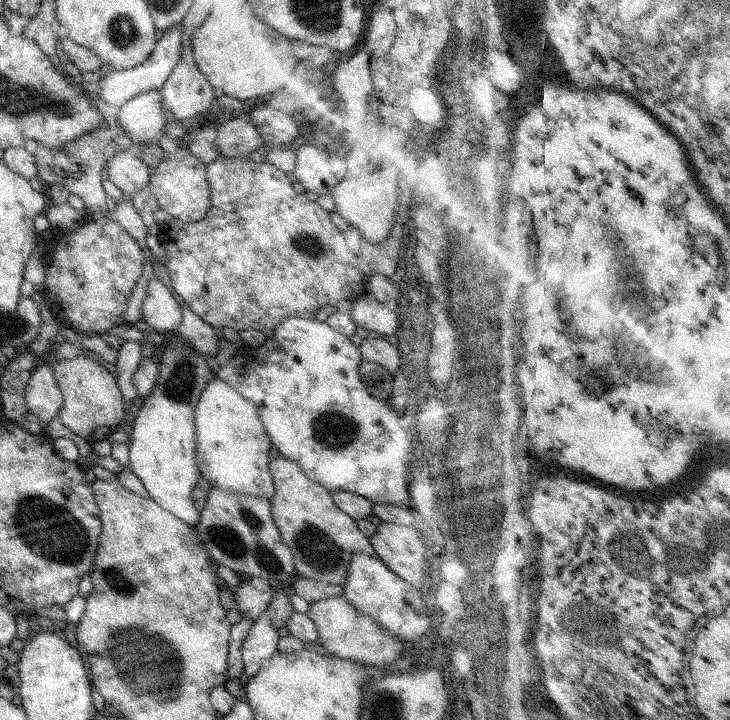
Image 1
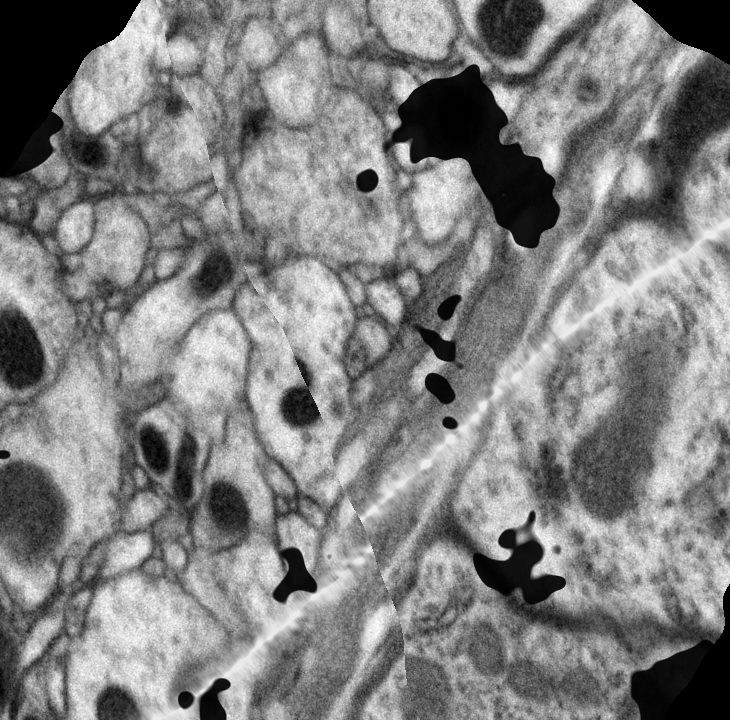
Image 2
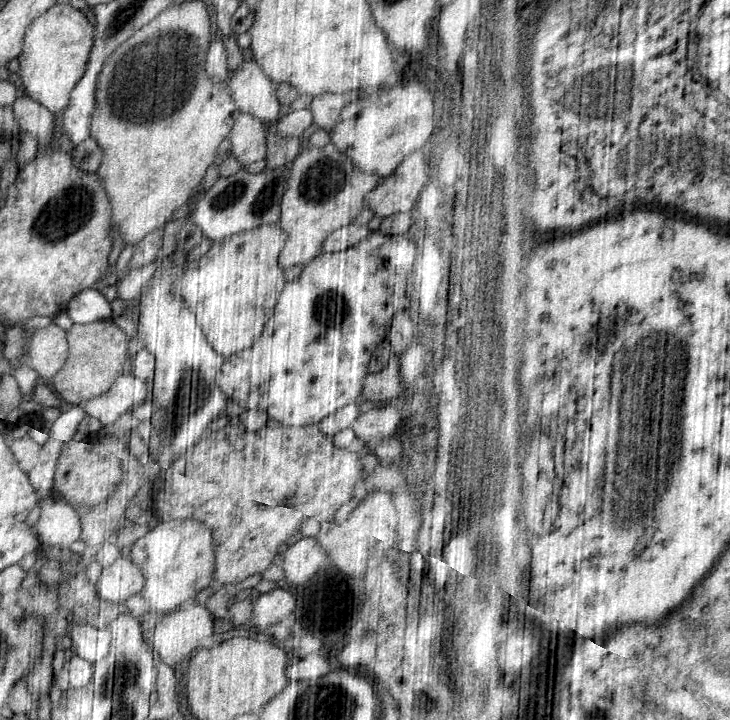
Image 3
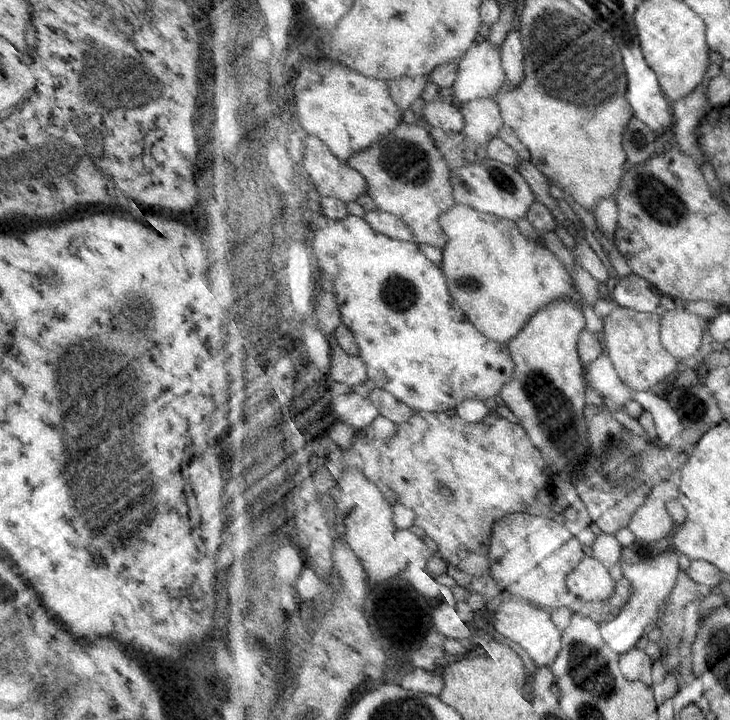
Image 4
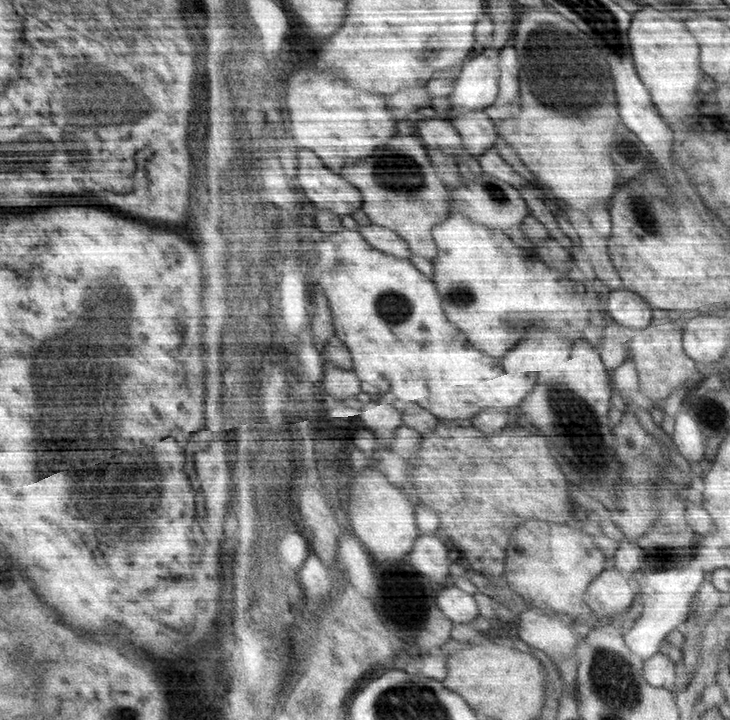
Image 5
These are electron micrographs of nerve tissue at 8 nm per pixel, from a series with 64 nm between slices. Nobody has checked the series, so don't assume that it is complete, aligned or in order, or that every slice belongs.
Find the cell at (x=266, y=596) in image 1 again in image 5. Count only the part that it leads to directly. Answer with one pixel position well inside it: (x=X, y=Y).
(x=480, y=135)

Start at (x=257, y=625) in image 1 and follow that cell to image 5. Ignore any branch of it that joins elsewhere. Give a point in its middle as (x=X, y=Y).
(x=478, y=88)

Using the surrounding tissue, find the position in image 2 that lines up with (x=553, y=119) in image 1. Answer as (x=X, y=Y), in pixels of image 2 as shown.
(x=635, y=261)

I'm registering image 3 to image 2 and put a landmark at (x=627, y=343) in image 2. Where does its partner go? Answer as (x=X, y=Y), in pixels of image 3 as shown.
(x=599, y=492)

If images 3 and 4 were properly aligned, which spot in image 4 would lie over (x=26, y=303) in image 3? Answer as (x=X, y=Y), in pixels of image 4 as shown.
(x=703, y=288)

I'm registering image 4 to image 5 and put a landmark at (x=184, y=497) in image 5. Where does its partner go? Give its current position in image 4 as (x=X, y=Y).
(x=179, y=512)

